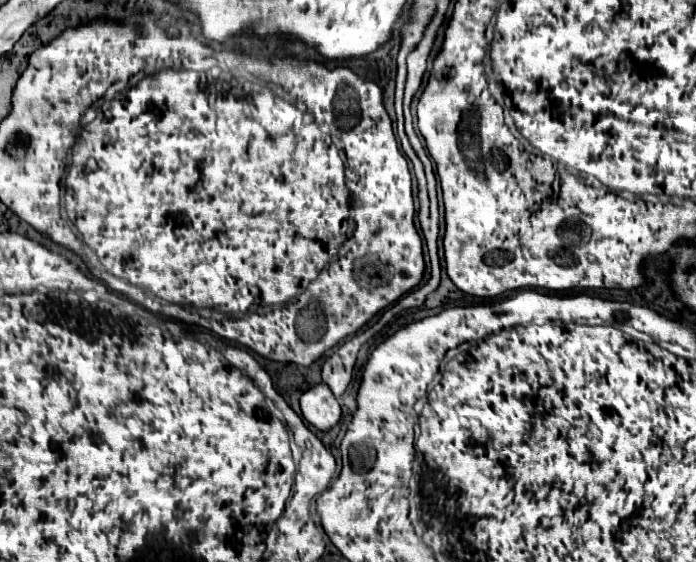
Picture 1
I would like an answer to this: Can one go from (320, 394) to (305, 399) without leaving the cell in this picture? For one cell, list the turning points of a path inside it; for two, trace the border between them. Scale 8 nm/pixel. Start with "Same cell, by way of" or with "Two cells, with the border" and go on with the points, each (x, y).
Same cell, by way of (313, 399)

